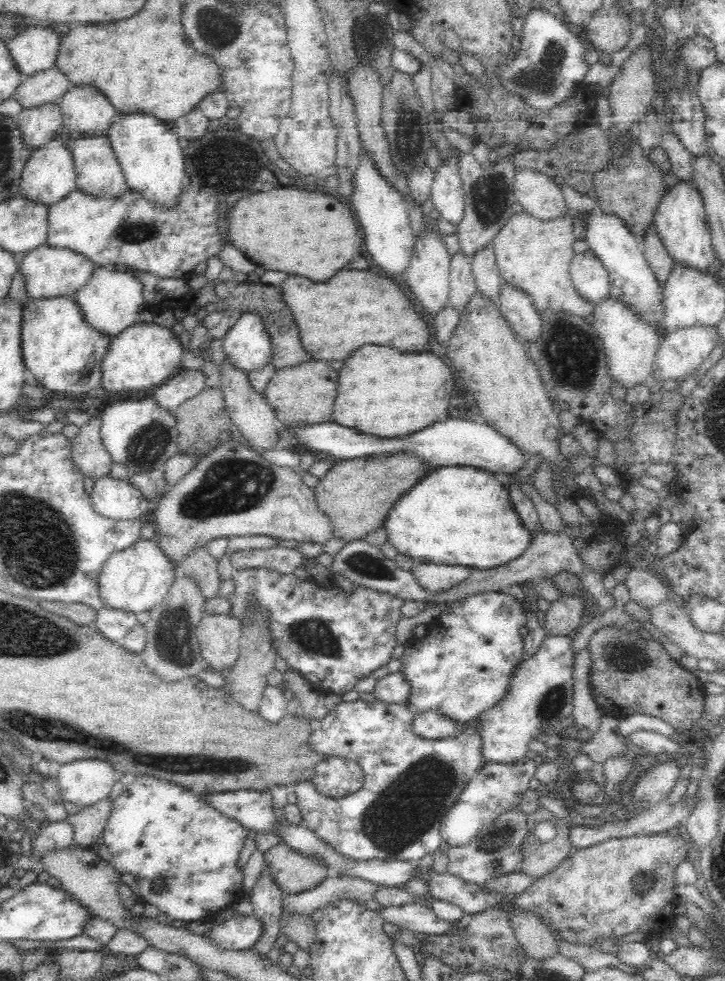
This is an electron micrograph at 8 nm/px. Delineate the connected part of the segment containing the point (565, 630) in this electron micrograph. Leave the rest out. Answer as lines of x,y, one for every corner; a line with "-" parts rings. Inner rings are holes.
585,596
561,597
545,613
544,628
547,635
573,635
584,620

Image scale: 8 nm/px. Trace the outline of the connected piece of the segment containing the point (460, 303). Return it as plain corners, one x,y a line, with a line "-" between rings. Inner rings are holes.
462,251
451,256
449,266
449,302
463,313
470,297
477,292
475,278
471,269
471,258

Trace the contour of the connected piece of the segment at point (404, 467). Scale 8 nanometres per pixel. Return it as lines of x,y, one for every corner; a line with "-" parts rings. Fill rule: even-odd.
408,451
341,460
318,480
313,488
314,496
318,509
331,519
335,538
362,540
370,532
383,527
394,503
420,482
430,468
432,464

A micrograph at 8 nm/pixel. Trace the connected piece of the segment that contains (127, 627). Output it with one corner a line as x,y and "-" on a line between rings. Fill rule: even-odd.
103,606
94,622
104,637
119,643
137,625
136,613

